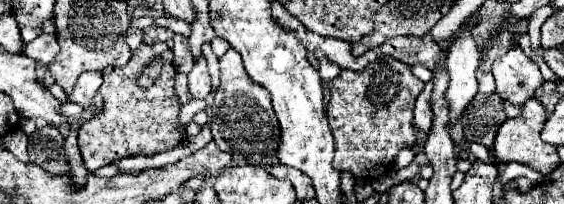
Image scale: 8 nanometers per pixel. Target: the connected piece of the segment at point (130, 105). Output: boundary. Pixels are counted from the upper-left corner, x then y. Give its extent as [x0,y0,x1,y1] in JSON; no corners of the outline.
[78,42,184,174]

